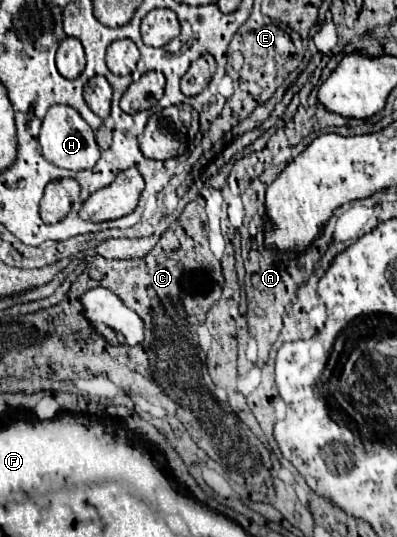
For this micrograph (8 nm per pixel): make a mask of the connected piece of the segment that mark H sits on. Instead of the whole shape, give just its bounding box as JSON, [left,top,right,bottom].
[40,105,100,171]

